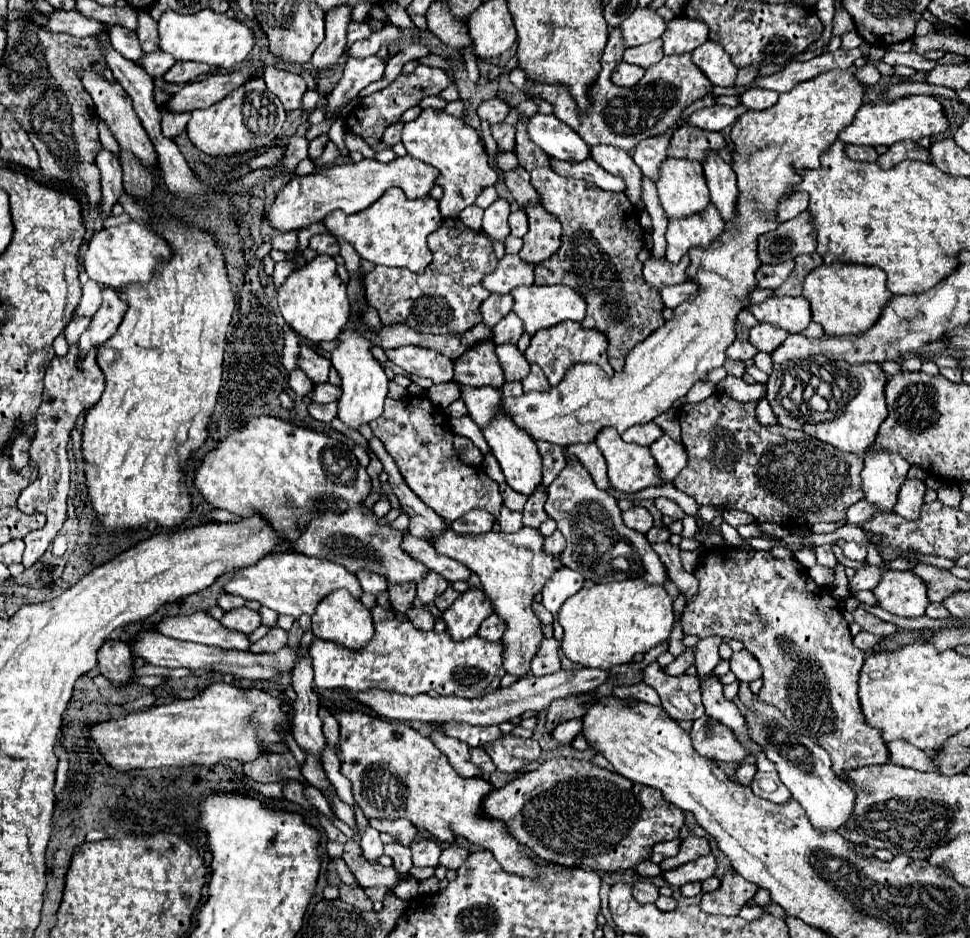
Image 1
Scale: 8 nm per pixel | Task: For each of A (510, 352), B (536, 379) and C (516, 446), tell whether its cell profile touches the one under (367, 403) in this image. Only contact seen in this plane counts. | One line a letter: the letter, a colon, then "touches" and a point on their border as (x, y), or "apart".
A: apart
B: apart
C: apart

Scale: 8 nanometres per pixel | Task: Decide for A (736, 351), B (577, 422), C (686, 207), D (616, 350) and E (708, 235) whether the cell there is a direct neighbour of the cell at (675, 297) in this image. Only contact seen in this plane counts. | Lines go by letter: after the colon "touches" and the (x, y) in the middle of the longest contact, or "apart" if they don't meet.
A: apart
B: touches (693, 296)
C: apart
D: touches (661, 299)
E: apart

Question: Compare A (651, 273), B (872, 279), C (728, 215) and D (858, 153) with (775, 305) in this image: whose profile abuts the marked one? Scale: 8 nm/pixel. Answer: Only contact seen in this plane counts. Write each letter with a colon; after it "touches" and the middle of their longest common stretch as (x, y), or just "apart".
A: apart
B: touches (809, 305)
C: apart
D: apart

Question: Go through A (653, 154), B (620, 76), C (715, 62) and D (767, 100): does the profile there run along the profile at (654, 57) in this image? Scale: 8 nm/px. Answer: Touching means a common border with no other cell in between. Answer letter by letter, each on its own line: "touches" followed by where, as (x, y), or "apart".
A: apart
B: touches (634, 64)
C: apart
D: apart

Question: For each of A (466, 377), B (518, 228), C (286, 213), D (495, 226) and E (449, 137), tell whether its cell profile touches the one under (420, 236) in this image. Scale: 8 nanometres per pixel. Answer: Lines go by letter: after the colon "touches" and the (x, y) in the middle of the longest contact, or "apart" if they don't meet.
A: apart
B: apart
C: touches (376, 201)
D: apart
E: touches (439, 210)

